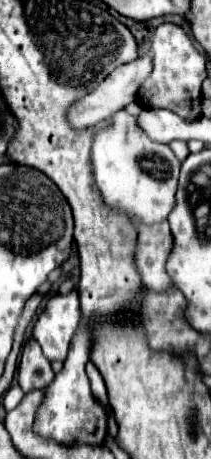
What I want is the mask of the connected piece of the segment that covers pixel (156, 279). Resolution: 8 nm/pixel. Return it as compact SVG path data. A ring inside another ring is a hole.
M155 224L151 228L137 228L139 248L135 252L143 282L153 292L167 292L173 288L173 280L165 270L167 258L173 248L173 236L169 224Z

